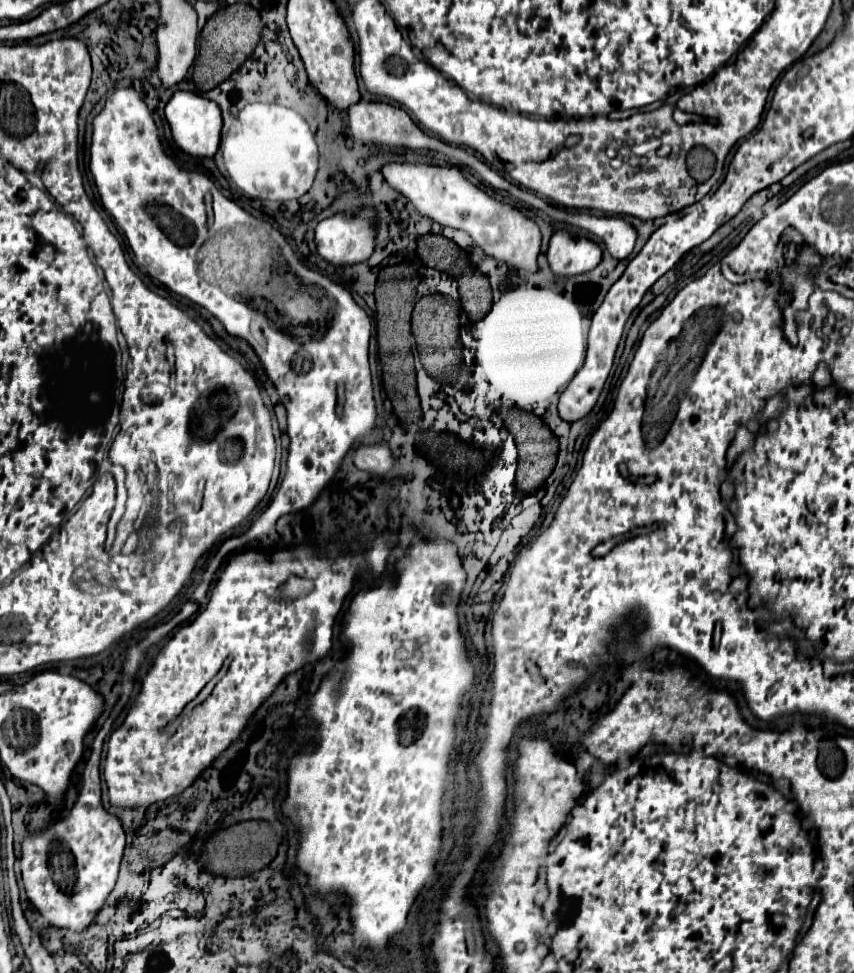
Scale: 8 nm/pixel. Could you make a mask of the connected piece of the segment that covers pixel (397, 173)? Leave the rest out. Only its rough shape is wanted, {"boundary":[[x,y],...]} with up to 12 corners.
{"boundary":[[388,162],[382,176],[422,216],[468,232],[530,272],[538,224],[456,166]]}

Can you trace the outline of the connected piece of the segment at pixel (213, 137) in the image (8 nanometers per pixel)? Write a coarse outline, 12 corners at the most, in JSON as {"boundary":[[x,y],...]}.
{"boundary":[[174,92],[166,120],[176,144],[212,158],[222,116],[198,92]]}

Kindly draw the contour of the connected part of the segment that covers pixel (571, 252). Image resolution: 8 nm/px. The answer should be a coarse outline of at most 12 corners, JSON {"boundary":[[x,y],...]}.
{"boundary":[[556,230],[548,262],[558,276],[584,274],[602,260],[600,246]]}

